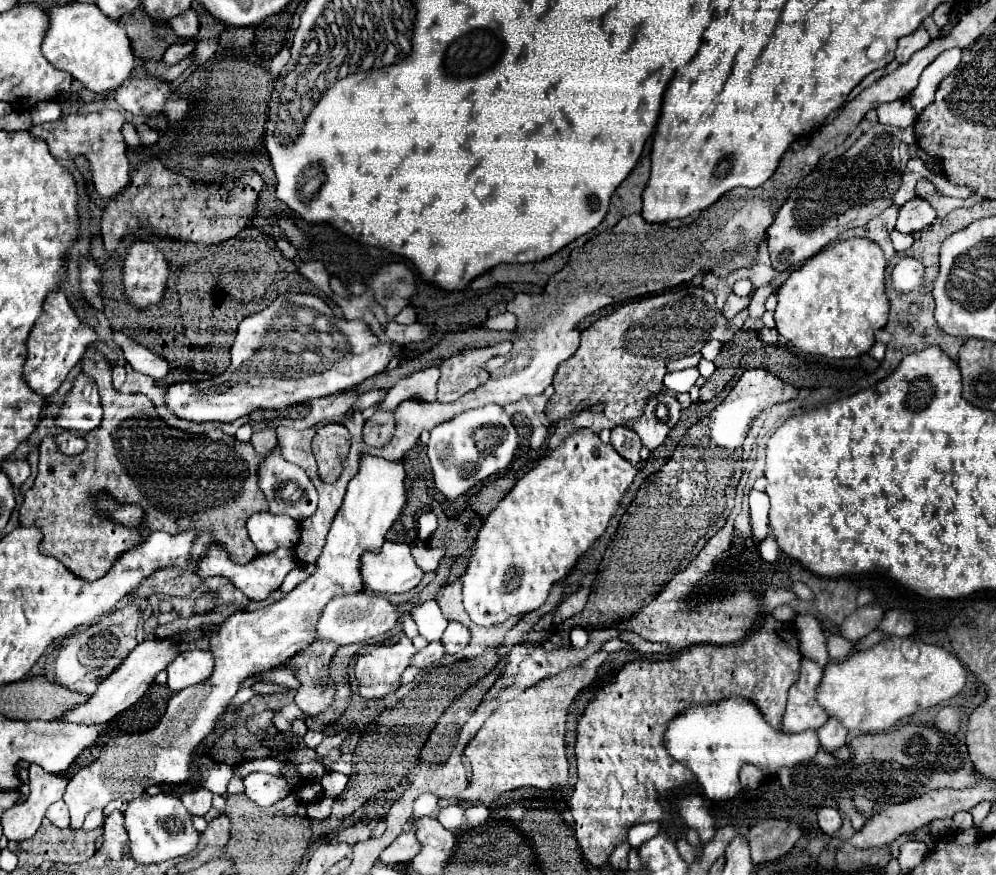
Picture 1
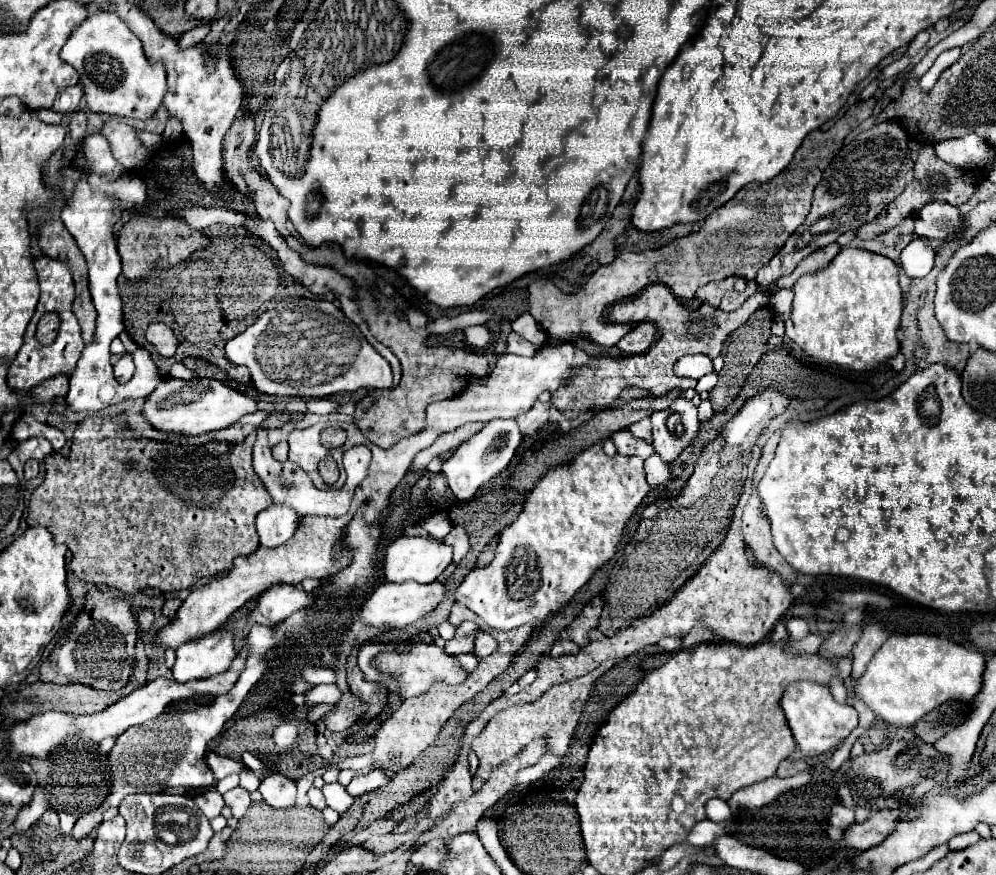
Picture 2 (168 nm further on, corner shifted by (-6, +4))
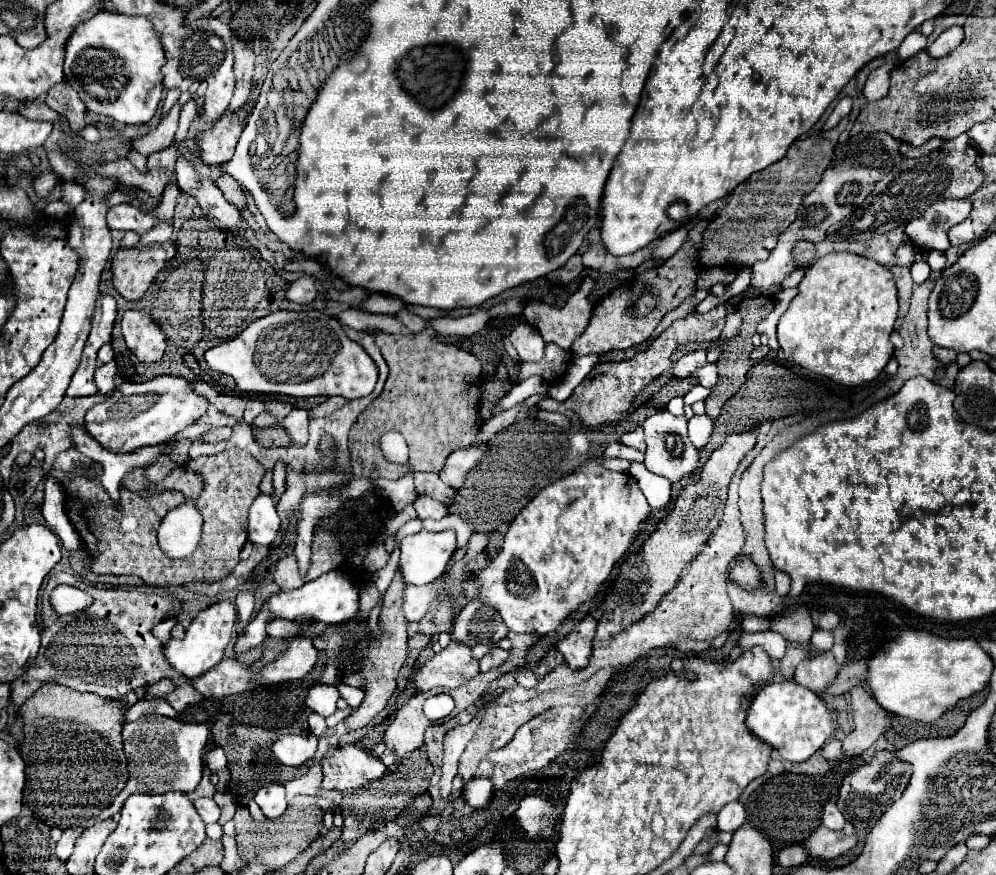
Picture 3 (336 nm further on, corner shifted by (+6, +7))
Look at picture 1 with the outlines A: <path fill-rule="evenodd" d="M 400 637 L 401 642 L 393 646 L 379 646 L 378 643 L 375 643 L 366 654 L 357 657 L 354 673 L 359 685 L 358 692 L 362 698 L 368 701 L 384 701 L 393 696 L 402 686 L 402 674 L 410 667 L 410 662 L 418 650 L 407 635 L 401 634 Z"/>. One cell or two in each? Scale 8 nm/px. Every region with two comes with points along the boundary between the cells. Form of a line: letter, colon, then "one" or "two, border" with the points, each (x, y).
A: one

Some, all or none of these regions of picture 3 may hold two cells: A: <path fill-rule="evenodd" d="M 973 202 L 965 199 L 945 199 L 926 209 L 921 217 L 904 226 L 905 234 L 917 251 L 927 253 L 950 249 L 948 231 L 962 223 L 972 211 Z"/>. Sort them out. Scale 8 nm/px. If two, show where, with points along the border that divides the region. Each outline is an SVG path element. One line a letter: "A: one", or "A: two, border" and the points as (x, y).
A: one

